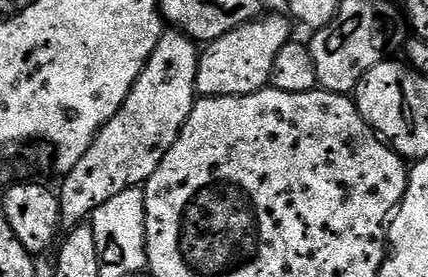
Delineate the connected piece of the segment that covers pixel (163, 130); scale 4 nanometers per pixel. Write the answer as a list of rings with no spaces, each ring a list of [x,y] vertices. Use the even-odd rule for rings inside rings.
[[[171,27],[163,32],[117,115],[101,127],[77,167],[62,178],[63,186],[57,189],[57,196],[64,230],[84,224],[95,209],[101,207],[101,203],[109,203],[113,195],[146,186],[153,171],[161,167],[161,159],[165,159],[169,147],[177,143],[179,132],[195,106],[200,52],[200,46],[178,29]]]

